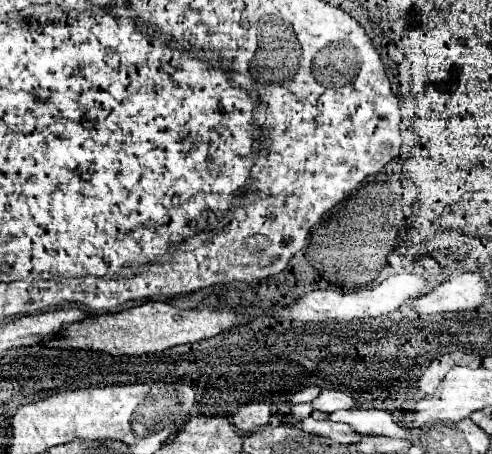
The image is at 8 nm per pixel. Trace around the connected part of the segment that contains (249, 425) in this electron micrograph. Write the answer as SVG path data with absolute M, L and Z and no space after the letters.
M248 403L238 413L232 415L232 423L242 433L250 433L256 427L266 425L268 419L270 419L270 409L264 403Z

